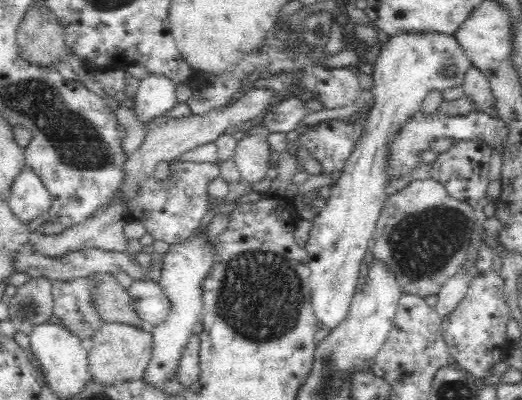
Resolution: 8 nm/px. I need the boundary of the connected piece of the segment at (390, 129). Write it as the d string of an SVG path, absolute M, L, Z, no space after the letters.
M435 30L398 31L388 35L384 45L378 44L376 63L373 68L373 87L370 89L375 97L374 107L368 112L368 135L347 161L344 173L340 175L339 184L332 189L325 208L313 219L310 237L306 242L305 251L310 257L311 276L311 304L317 320L333 330L349 312L351 299L358 291L357 283L362 280L362 262L369 248L375 225L381 209L387 198L385 185L384 161L386 157L386 143L400 130L402 123L413 117L421 109L422 100L431 92L442 92L448 87L461 85L472 62L460 48L458 40L450 33L438 33Z

